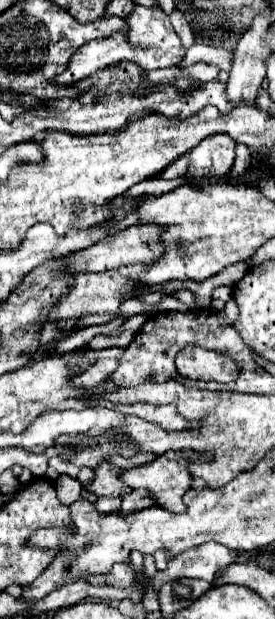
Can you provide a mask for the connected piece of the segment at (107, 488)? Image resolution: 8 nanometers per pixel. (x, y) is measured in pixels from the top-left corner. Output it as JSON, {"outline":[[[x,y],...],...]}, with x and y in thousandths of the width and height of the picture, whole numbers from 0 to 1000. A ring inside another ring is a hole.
{"outline":[[[378,746],[378,750],[342,763],[342,766],[349,766],[342,779],[320,782],[320,785],[305,785],[305,788],[313,788],[320,795],[342,792],[342,798],[349,798],[356,805],[378,805],[378,801],[451,801],[451,798],[480,795],[473,785],[451,785],[451,779],[436,779],[436,772],[429,772],[436,759],[444,759],[444,756],[400,750],[400,746]]]}

